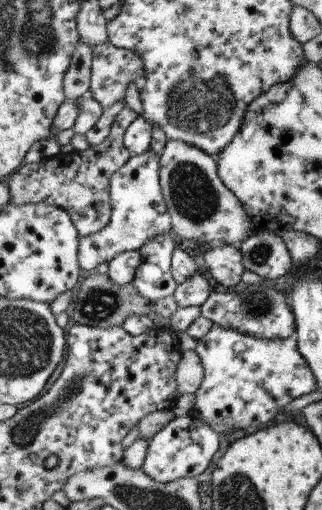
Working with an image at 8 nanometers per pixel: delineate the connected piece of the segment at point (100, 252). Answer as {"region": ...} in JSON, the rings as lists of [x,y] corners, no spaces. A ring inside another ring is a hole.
{"region":[[[153,149],[140,155],[133,154],[131,160],[111,179],[112,217],[106,227],[89,236],[81,236],[79,264],[91,272],[99,264],[109,264],[122,252],[140,250],[153,237],[169,234],[172,218],[160,183],[161,156]]]}

